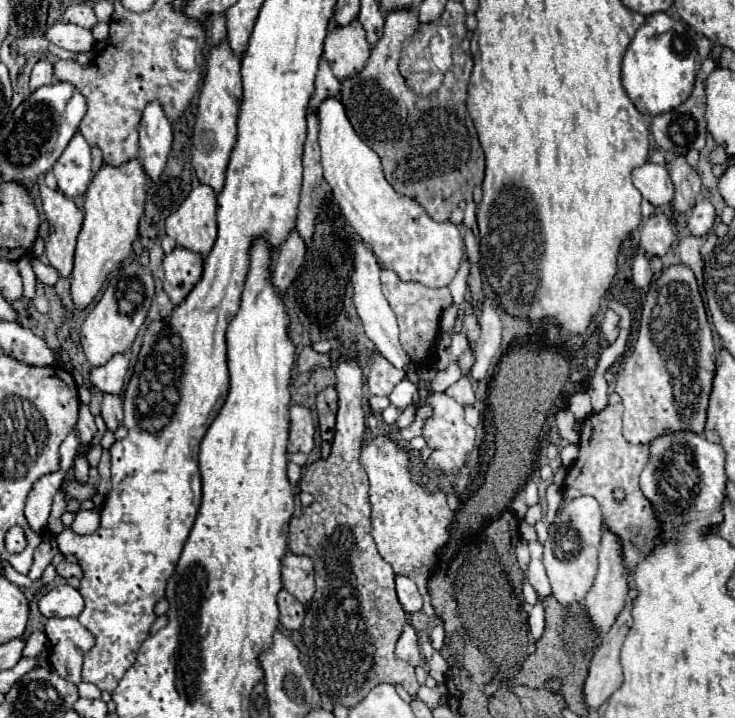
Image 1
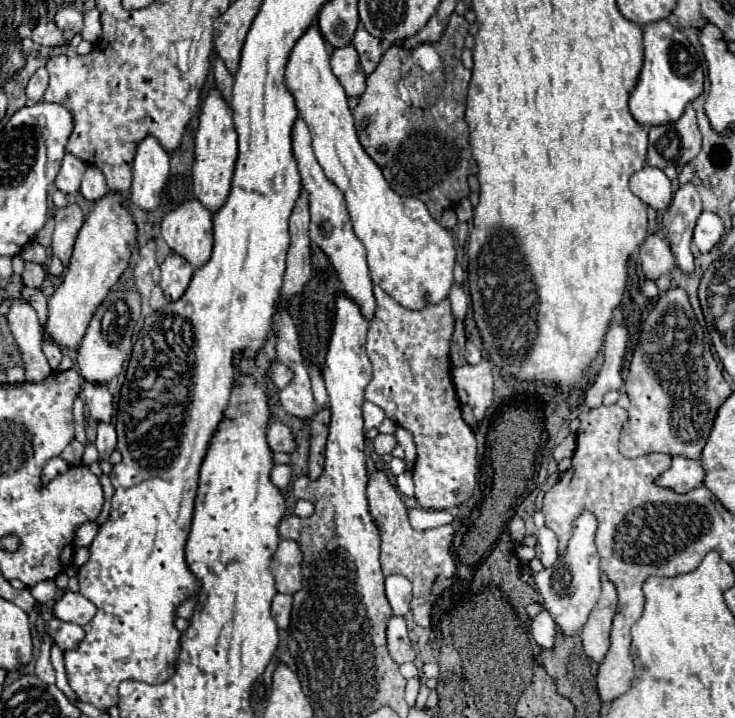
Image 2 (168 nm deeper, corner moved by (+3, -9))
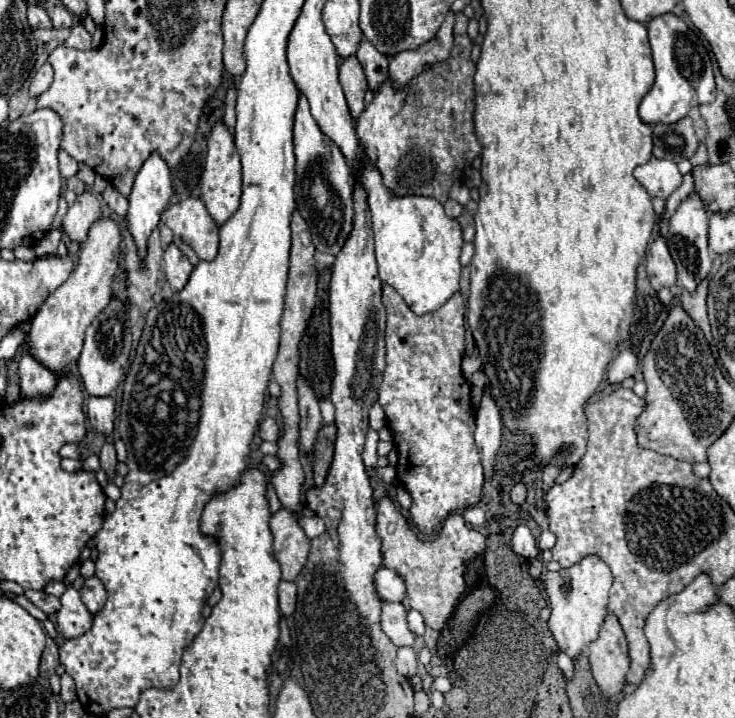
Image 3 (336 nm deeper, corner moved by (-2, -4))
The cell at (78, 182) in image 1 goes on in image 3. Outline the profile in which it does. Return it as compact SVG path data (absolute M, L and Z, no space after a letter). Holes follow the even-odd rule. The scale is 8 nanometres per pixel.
M59 152L59 170L61 170L61 176L67 180L71 176L77 176L79 172L79 162L75 158L71 158L67 152Z

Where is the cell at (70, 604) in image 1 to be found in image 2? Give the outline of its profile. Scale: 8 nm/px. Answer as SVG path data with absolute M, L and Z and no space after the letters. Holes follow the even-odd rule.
M66 591L54 605L52 615L56 615L62 621L72 621L78 625L86 625L96 615L96 605L86 599L82 593Z

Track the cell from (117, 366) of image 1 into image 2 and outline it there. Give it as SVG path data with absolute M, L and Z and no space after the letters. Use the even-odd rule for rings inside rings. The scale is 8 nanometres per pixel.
M84 383L82 395L84 395L84 401L88 405L90 417L94 421L104 421L104 423L110 423L112 421L114 405L112 405L112 395L110 395L110 391L108 391L106 385Z

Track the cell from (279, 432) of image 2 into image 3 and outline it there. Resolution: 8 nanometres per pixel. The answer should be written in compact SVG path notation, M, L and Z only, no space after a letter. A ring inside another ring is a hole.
M265 418L265 422L259 426L259 436L261 436L261 440L277 442L281 436L281 428L273 418Z

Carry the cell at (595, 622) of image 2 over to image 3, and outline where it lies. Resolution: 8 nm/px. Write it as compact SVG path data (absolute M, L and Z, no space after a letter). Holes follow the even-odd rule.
M607 614L597 640L587 646L591 672L605 696L613 696L623 688L627 674L627 640L621 624L613 614Z

